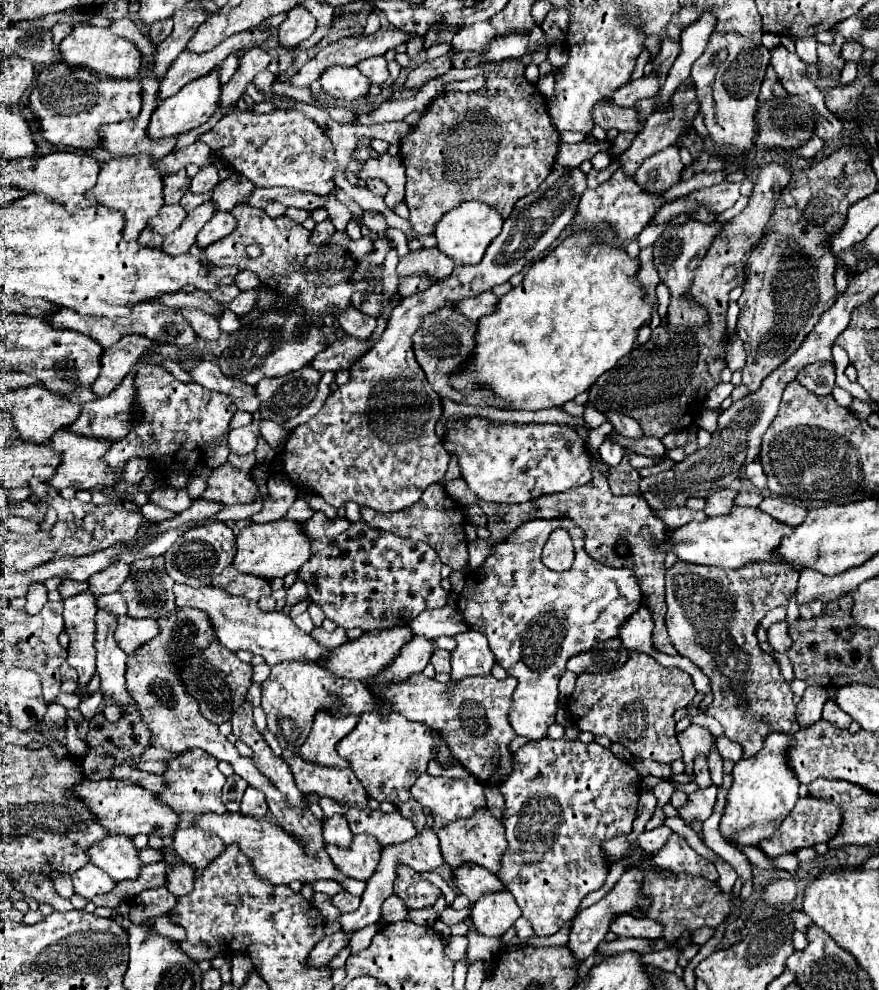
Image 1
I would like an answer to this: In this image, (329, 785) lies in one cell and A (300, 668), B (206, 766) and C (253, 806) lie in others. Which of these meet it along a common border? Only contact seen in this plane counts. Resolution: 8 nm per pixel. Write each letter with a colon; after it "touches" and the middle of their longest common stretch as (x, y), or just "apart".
A: touches (290, 750)
B: apart
C: apart

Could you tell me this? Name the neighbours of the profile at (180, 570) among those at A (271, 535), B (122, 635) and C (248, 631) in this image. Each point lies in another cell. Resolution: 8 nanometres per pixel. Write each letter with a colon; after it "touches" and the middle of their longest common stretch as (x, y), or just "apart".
A: touches (236, 550)
B: apart
C: touches (192, 586)

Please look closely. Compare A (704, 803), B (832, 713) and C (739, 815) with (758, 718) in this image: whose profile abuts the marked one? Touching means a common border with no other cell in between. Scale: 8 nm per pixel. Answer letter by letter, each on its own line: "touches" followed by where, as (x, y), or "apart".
A: apart
B: apart
C: touches (764, 742)

